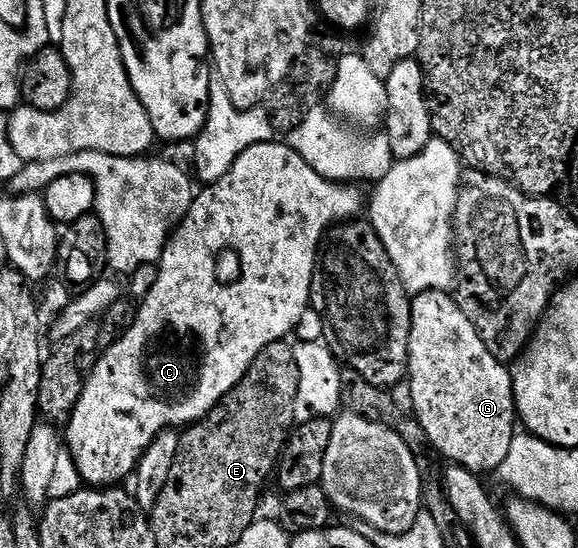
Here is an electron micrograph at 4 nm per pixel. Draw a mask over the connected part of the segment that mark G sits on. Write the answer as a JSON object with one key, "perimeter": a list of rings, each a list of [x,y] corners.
{"perimeter":[[[424,291],[413,295],[411,302],[413,308],[407,384],[409,399],[413,402],[412,414],[417,416],[419,425],[423,425],[429,446],[438,456],[446,455],[450,464],[465,467],[469,471],[495,473],[507,458],[511,441],[519,427],[512,370],[487,353],[483,337],[479,337],[475,325],[471,325],[467,313],[459,309],[456,298],[449,291]]]}

